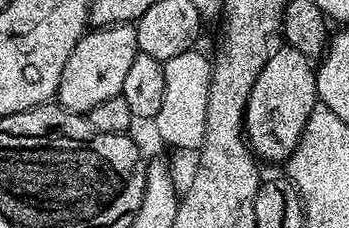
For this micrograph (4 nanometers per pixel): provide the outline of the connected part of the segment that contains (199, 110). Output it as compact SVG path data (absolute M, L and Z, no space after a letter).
M201 50L185 51L163 63L164 102L160 104L160 113L152 121L152 127L167 143L167 148L201 148L204 141L204 121L208 121L208 89L212 63L205 59Z

